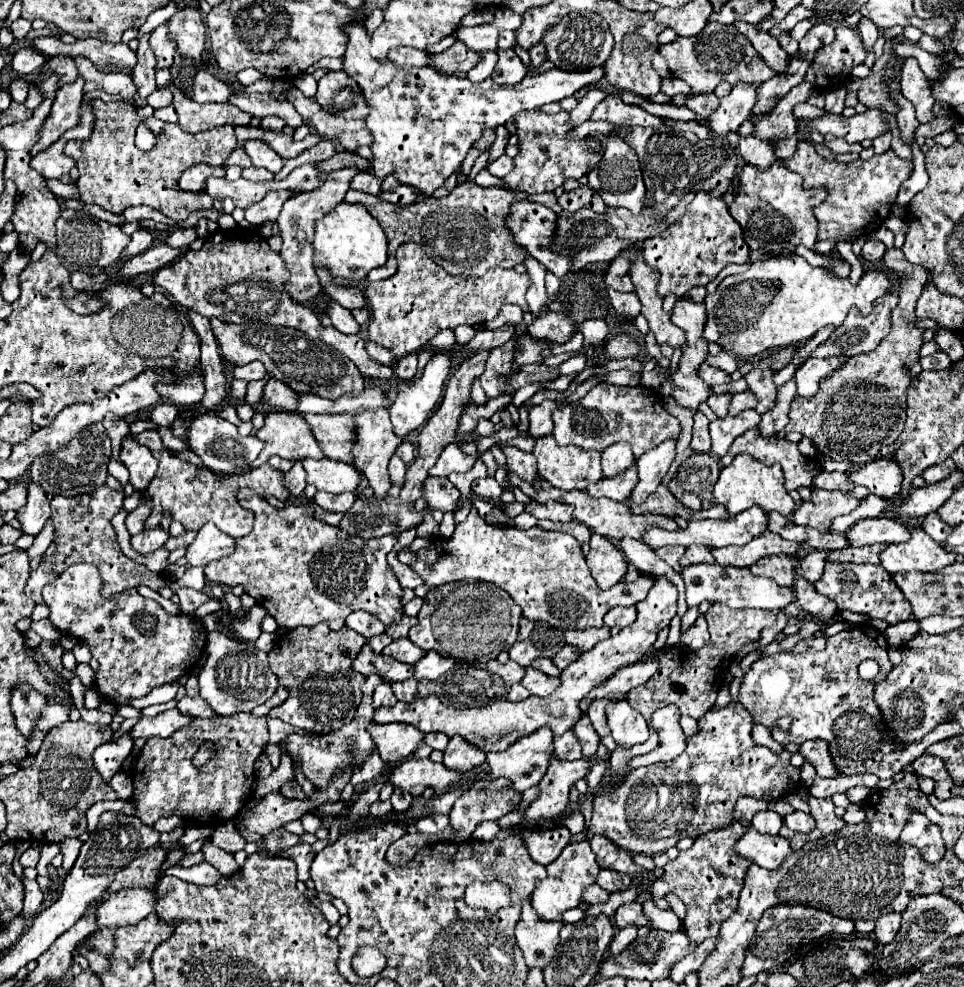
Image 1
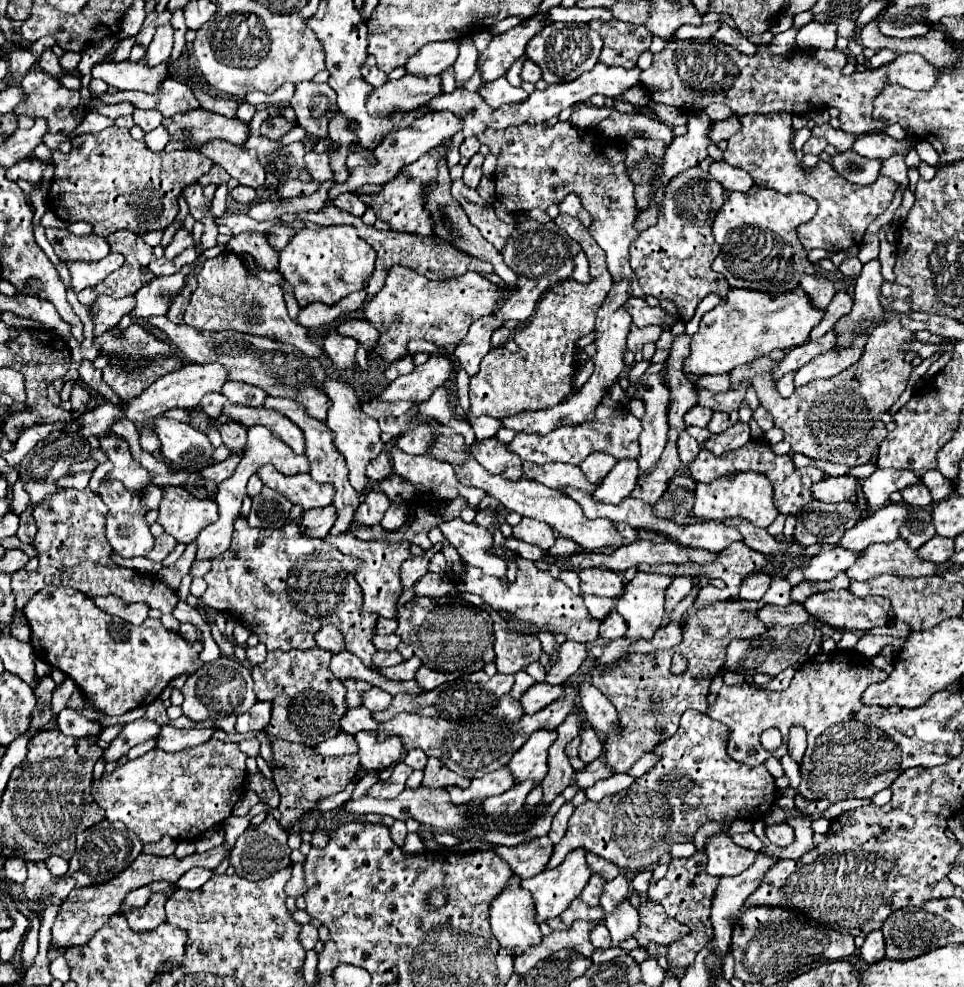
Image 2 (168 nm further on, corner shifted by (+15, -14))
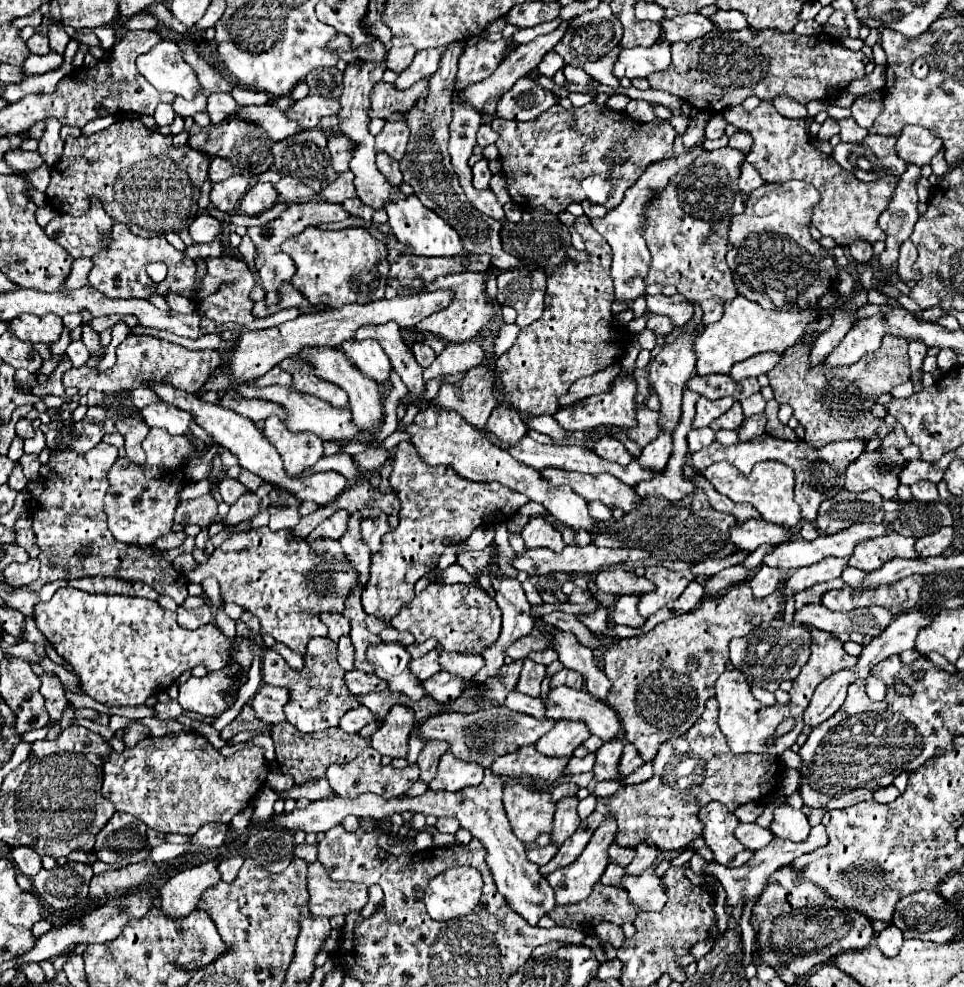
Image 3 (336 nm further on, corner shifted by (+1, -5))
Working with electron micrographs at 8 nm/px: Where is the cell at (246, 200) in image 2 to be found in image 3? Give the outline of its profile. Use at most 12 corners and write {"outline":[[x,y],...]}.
{"outline":[[256,183],[240,201],[244,215],[260,215],[278,201],[272,183]]}

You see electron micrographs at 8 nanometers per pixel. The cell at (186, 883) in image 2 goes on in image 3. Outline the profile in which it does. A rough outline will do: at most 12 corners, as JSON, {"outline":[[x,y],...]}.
{"outline":[[244,857],[220,861],[218,873],[224,881],[234,881]]}

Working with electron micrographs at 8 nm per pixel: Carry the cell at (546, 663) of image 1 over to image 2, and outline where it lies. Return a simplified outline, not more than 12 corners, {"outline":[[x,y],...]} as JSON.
{"outline":[[524,670],[514,674],[510,696],[520,700],[536,682]]}

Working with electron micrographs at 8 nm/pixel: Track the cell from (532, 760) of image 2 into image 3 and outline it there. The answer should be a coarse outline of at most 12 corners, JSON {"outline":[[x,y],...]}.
{"outline":[[562,719],[538,739],[548,757],[572,757],[590,731]]}

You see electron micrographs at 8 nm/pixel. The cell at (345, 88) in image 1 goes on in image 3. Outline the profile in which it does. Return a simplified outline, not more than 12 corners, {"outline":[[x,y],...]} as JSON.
{"outline":[[314,69],[304,81],[308,95],[340,97],[342,73]]}

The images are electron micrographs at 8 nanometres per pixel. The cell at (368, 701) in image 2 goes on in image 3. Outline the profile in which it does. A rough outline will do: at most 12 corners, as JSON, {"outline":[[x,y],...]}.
{"outline":[[356,671],[346,673],[350,693],[386,691],[380,677]]}

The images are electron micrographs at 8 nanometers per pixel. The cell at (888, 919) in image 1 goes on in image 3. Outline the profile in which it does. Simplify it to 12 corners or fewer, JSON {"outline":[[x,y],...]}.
{"outline":[[896,925],[880,931],[876,941],[886,957],[902,947],[902,931]]}

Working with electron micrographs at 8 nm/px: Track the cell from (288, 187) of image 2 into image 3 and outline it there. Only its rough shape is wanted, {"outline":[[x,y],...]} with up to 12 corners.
{"outline":[[282,177],[274,187],[284,203],[314,197],[308,185]]}

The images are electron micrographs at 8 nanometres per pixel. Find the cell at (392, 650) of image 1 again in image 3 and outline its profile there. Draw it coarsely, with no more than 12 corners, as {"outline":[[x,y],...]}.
{"outline":[[438,651],[410,661],[418,679],[428,679],[440,671]]}

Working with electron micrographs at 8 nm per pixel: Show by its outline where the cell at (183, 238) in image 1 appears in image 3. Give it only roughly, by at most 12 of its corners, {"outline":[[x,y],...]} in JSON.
{"outline":[[206,213],[190,225],[196,243],[210,243],[220,231],[220,221]]}

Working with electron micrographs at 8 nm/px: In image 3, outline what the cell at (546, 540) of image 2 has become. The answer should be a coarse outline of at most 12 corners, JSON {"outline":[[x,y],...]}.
{"outline":[[544,515],[522,531],[528,549],[564,549],[562,533]]}

